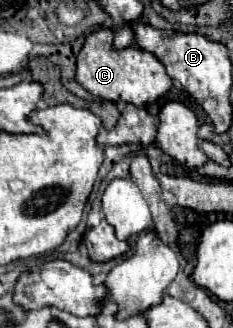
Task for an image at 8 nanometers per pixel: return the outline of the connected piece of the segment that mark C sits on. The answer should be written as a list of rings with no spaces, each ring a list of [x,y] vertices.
[[[100,28],[86,38],[84,48],[78,54],[76,80],[92,96],[112,102],[124,100],[124,102],[132,102],[134,106],[148,106],[160,100],[172,88],[172,78],[166,74],[164,64],[154,54],[138,46],[116,50],[112,46],[112,38],[114,32],[110,28]]]

